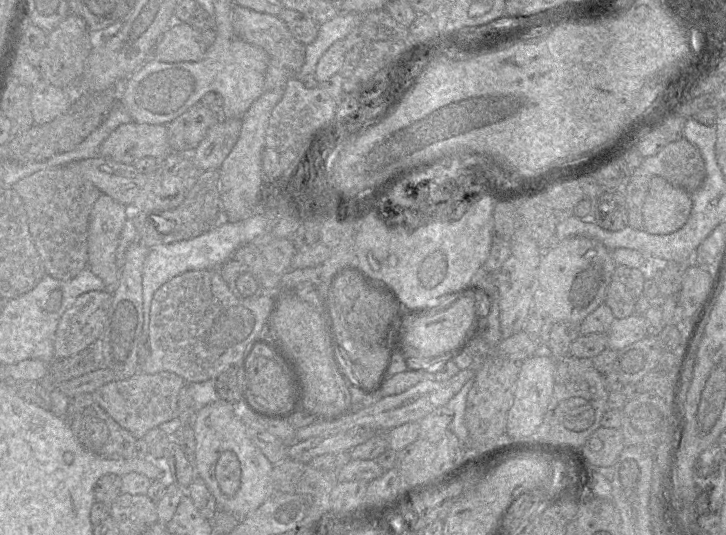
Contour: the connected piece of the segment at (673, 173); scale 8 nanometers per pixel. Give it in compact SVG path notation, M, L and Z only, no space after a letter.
M684 137L669 142L655 155L645 157L639 167L629 176L627 185L623 189L628 212L628 226L634 229L644 229L642 206L652 177L660 176L669 183L681 187L692 193L698 189L706 178L706 168L699 149Z

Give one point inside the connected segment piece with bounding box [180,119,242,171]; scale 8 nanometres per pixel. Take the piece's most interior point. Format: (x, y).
(220, 139)

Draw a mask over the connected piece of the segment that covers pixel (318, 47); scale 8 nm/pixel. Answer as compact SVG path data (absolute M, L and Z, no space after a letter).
M339 11L332 19L319 24L317 37L305 46L305 61L295 77L300 81L309 74L314 74L316 65L324 52L336 41L343 40L350 31L360 26L365 14Z

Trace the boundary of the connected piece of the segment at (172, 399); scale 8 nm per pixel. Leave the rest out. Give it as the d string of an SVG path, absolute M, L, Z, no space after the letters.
M137 372L128 379L104 384L92 395L108 415L137 440L143 438L149 430L178 417L178 395L185 384L185 380L173 372Z

